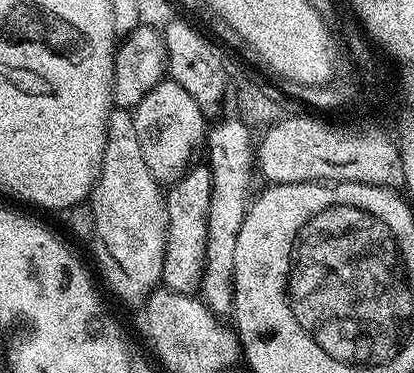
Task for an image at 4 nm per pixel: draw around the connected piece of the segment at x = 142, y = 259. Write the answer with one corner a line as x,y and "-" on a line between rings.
114,109
109,114
101,172
93,186
91,206
97,263
110,289
125,303
144,304
161,283
167,217
163,187
147,169
147,161
143,161
132,110

